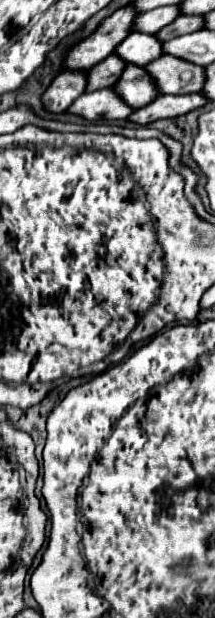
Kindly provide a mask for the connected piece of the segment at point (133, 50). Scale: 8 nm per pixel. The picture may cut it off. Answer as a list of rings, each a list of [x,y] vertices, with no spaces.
[[[130,33],[118,47],[116,53],[126,61],[126,63],[134,63],[134,65],[148,65],[150,61],[162,57],[162,43],[158,41],[156,35],[152,33]]]

